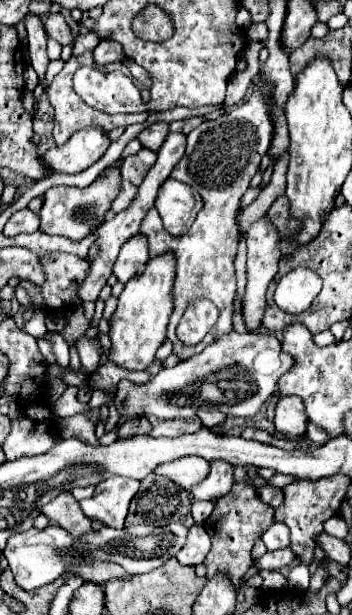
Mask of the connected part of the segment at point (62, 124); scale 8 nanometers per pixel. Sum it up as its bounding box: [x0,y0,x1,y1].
[45,54,149,144]

